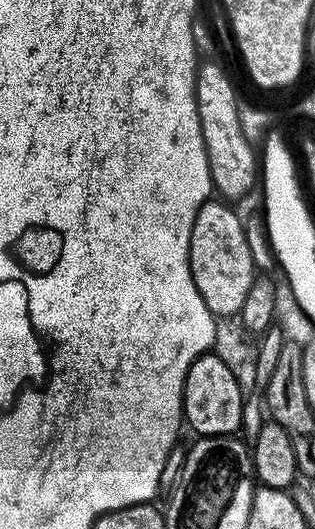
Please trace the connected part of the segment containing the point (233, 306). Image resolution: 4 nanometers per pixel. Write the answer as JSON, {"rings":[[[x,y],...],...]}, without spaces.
{"rings":[[[210,198],[198,210],[194,218],[194,226],[190,230],[190,274],[194,278],[194,286],[198,286],[198,294],[202,294],[202,302],[217,318],[232,318],[239,313],[241,306],[246,302],[252,285],[258,279],[256,260],[252,257],[252,248],[248,245],[248,236],[244,233],[244,224],[240,216],[232,208],[231,203],[220,198]]]}

